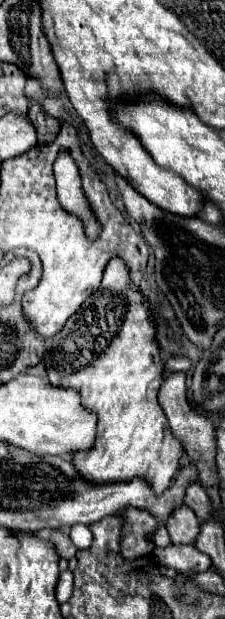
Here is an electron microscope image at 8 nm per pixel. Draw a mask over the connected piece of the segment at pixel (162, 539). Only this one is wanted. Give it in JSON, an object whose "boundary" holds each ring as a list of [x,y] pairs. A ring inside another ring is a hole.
{"boundary":[[[159,520],[159,528],[155,530],[155,536],[151,536],[151,542],[153,542],[155,546],[169,546],[169,544],[171,544],[171,540],[169,540],[169,534],[167,534],[167,530],[165,530],[165,522],[163,522],[163,520]]]}

